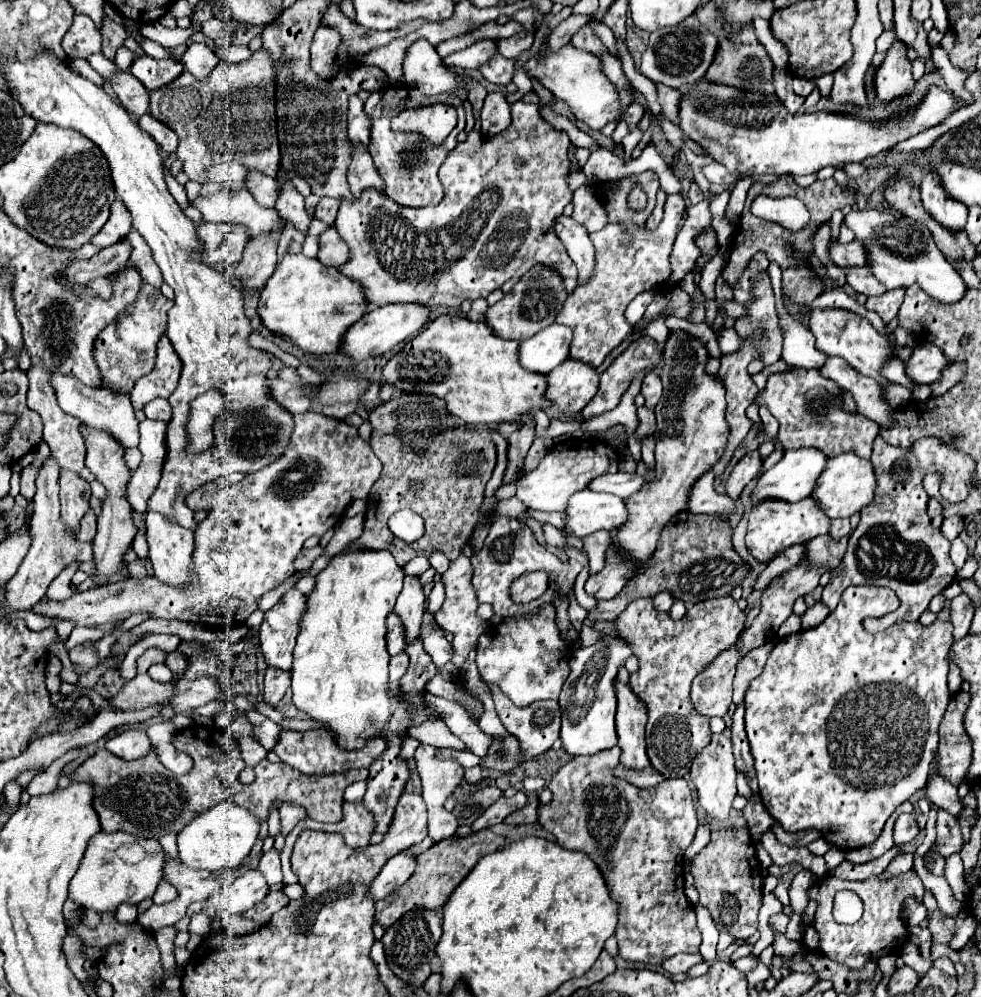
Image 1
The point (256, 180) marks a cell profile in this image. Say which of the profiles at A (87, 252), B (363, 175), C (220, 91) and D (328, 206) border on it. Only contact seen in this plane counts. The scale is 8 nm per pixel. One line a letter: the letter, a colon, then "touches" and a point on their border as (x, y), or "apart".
A: apart
B: apart
C: touches (263, 173)
D: apart

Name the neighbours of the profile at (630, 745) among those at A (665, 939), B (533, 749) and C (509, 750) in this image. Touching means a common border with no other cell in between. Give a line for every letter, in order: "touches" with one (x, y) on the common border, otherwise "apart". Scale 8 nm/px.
A: touches (620, 753)
B: apart
C: apart

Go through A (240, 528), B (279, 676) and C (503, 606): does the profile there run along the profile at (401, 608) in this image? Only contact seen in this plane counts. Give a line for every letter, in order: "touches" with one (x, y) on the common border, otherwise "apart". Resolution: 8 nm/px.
A: apart
B: apart
C: apart

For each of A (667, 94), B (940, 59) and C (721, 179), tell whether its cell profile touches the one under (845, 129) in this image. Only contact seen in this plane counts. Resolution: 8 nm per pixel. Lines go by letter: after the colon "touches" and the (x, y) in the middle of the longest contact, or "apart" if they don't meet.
A: touches (678, 109)
B: touches (956, 95)
C: touches (727, 169)

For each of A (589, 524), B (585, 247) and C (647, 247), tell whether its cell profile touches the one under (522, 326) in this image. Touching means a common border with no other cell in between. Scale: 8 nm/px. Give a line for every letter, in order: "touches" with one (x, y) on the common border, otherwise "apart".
A: apart
B: apart
C: touches (560, 308)

